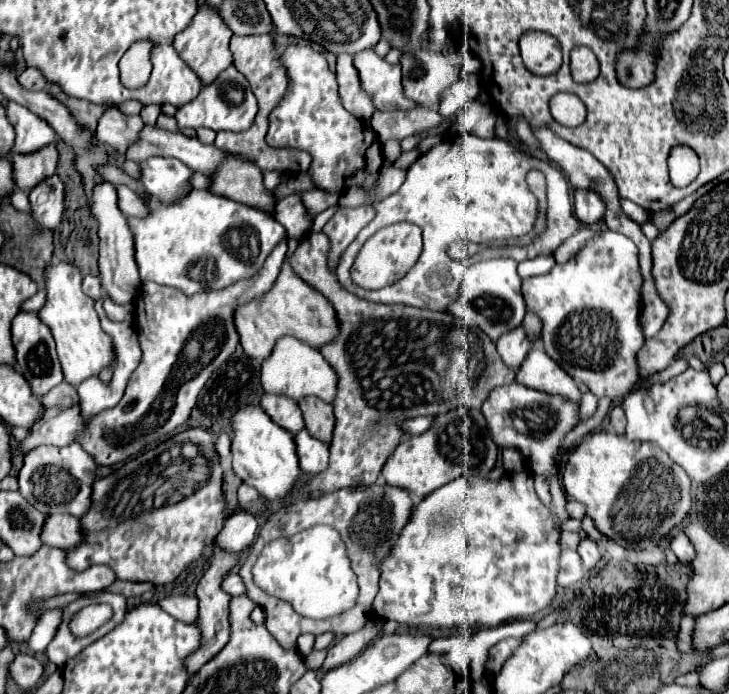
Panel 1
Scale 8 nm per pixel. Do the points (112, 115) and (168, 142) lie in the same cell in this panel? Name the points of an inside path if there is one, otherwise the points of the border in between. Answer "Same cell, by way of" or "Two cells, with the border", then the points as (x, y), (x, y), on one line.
Two cells, with the border (121, 156), (126, 152), (126, 149), (134, 141), (136, 141), (136, 139), (139, 137), (140, 131), (144, 128), (145, 124)

